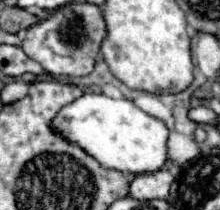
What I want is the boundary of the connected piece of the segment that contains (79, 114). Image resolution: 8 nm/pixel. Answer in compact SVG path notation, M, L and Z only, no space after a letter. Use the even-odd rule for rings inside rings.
M86 92L82 98L58 112L58 116L52 120L52 128L68 142L78 144L82 150L94 156L104 168L114 168L118 172L156 172L162 170L168 160L168 126L126 98L116 100L104 94Z

